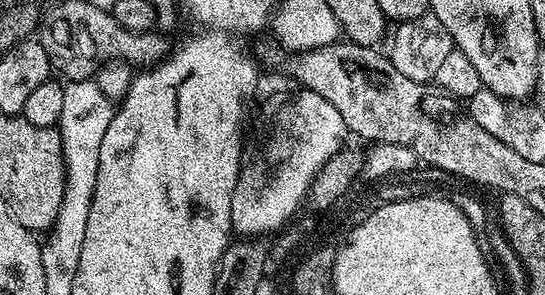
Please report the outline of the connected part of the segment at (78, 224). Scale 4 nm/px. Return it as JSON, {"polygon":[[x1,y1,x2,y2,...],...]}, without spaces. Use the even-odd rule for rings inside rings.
{"polygon":[[95,79,69,81,63,88,64,107,58,128,62,133,63,156,66,160,66,184,53,235,55,234,56,262,66,276,72,276,79,266,80,252,83,250,84,236,87,234,88,214,94,197,95,184,98,181,99,156,107,126,114,117,116,106],[102,106,104,115,97,114,98,108]]}

